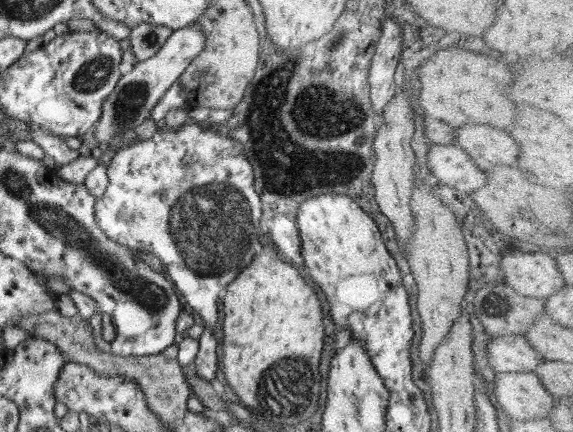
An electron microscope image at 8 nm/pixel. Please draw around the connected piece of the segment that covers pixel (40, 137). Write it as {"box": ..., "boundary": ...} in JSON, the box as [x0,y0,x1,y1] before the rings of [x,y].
{"box":[28,125,83,167],"boundary":[[[30,125],[28,131],[28,139],[36,143],[43,150],[44,155],[53,158],[58,167],[70,164],[83,154],[83,150],[74,151],[74,149],[70,149],[63,137],[54,136],[50,132],[46,132],[46,129]]]}

